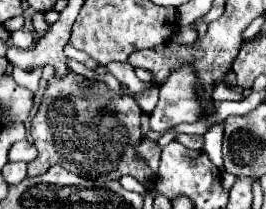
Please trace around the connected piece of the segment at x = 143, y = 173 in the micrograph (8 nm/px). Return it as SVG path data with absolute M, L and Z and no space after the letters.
M69 72L61 80L57 80L53 76L45 90L39 112L35 114L35 118L31 122L31 136L33 136L33 144L39 152L39 156L27 164L27 176L39 176L39 174L47 172L49 166L59 164L83 178L101 180L101 182L119 180L121 176L129 174L129 176L137 178L145 188L151 188L155 176L153 176L151 168L135 156L135 146L143 138L141 130L139 130L139 126L141 126L139 118L141 118L141 108L137 106L137 102L133 98L121 98L119 94L109 92L109 88L103 84L95 84L91 88L85 80L85 76L77 76L75 72Z

